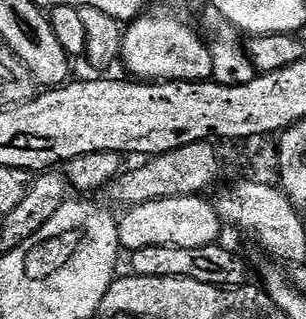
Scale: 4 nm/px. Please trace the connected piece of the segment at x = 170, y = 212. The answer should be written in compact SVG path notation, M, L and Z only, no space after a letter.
M197 194L152 200L139 206L129 207L126 215L118 218L118 244L123 251L133 252L149 246L179 246L200 248L212 246L219 241L218 233L224 230L223 223L213 201Z

